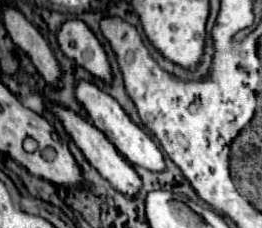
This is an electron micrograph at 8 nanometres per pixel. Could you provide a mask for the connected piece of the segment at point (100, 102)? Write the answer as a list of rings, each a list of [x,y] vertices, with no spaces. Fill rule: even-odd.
[[[79,80],[75,84],[75,98],[87,110],[89,120],[93,122],[93,126],[97,126],[111,140],[111,144],[125,156],[125,160],[129,160],[135,166],[143,166],[143,168],[155,170],[155,172],[165,168],[163,154],[161,154],[159,146],[137,124],[131,122],[131,118],[125,114],[125,110],[121,108],[121,104],[113,96],[109,96],[107,92],[103,92],[101,88],[97,88],[89,80]]]

